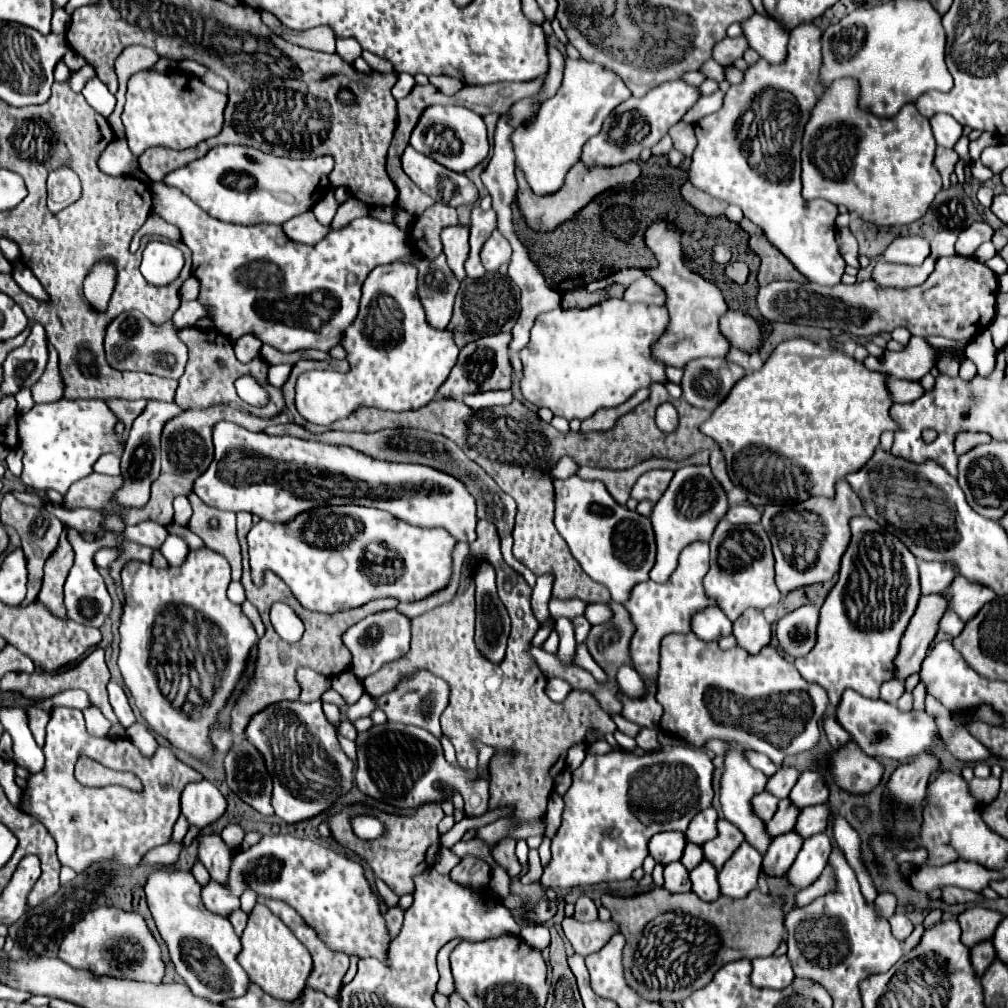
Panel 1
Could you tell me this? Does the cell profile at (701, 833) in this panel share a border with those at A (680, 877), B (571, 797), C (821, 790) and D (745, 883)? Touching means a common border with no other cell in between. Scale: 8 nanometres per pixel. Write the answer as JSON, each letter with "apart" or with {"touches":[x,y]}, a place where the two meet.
{"A":"apart","B":{"touches":[694,817]},"C":"apart","D":"apart"}

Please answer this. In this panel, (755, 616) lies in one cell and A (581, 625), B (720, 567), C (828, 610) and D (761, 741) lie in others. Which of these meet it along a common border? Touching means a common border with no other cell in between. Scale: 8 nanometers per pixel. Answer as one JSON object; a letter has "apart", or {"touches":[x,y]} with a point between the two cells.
{"A":"apart","B":{"touches":[744,611]},"C":"apart","D":{"touches":[749,653]}}

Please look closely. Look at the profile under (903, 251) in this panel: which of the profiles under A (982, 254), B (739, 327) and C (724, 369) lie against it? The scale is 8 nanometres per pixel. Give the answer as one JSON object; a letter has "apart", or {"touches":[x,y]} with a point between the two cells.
{"A":"apart","B":"apart","C":"apart"}

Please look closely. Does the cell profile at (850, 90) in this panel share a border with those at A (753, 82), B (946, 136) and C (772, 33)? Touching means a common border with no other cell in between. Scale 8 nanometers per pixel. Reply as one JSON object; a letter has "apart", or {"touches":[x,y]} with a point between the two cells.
{"A":{"touches":[800,161]},"B":{"touches":[931,131]},"C":"apart"}

